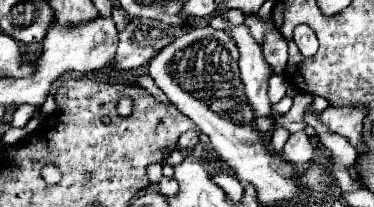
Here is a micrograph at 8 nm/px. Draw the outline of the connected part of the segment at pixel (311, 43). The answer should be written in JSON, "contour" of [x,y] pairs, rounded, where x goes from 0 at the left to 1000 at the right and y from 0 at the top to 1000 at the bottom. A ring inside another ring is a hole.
{"contour":[[[797,121],[786,140],[786,198],[813,275],[834,275],[850,246],[850,188],[818,121]]]}

